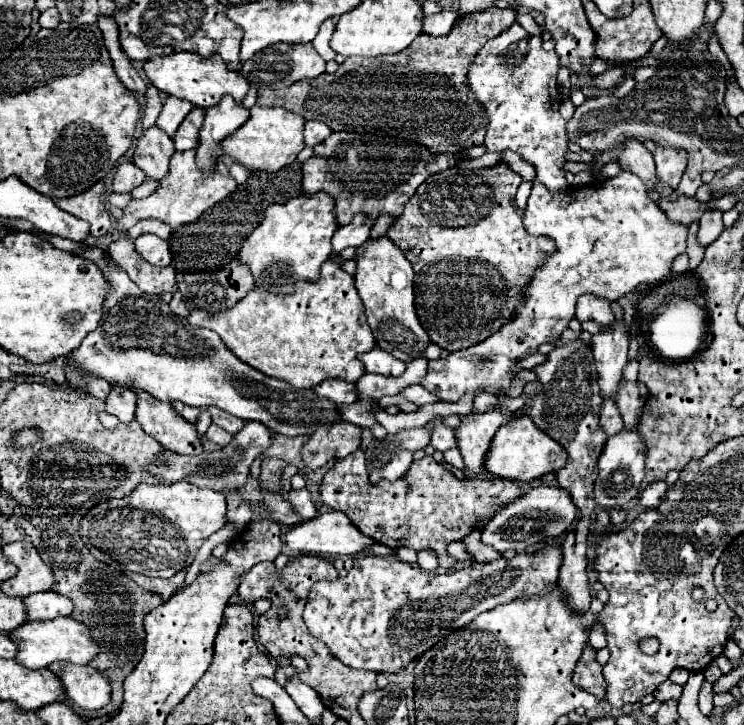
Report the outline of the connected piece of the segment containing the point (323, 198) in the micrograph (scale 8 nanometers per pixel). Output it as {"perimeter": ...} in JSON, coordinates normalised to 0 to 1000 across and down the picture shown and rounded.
{"perimeter":[[[440,265],[405,268],[386,281],[364,281],[356,290],[353,306],[337,320],[324,342],[324,361],[329,361],[343,386],[343,397],[356,397],[372,406],[391,406],[402,386],[426,386],[431,364],[448,350],[445,328],[456,314],[450,301],[450,276]]]}

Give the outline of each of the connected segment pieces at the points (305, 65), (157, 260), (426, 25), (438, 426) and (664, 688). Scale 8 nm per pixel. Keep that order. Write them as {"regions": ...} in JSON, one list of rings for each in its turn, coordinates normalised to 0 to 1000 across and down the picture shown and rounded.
{"regions":[[[[370,61],[340,74],[324,94],[324,105],[343,121],[383,121],[399,110],[426,108],[437,99],[437,83],[423,72],[421,61]]],[[[192,323],[181,331],[184,348],[206,367],[227,367],[230,364],[230,345],[224,331],[216,331],[206,323]]],[[[595,14],[590,19],[571,22],[569,25],[569,44],[577,50],[601,50],[614,25],[617,25],[617,19],[606,17],[606,14]]],[[[582,577],[582,604],[579,604],[579,615],[590,623],[598,623],[603,618],[612,618],[612,601],[609,601],[609,590],[601,590],[595,585],[595,577]]],[[[894,938],[894,941],[880,952],[880,963],[883,963],[886,968],[913,966],[913,963],[915,963],[915,954],[918,954],[918,946],[910,946],[910,943],[905,943],[902,938]]]]}

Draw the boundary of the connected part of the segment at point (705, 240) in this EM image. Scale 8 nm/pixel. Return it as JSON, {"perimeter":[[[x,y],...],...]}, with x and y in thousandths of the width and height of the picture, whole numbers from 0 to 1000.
{"perimeter":[[[950,290],[942,303],[940,303],[940,323],[937,331],[945,342],[950,342],[956,334],[964,331],[964,326],[972,320],[972,306],[969,306],[972,292],[969,290]]]}

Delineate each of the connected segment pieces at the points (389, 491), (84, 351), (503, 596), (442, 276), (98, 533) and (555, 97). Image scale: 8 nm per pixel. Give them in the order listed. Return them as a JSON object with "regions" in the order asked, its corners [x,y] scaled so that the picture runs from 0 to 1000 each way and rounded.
{"regions":[[[[480,621],[450,637],[429,670],[431,695],[453,706],[461,703],[491,739],[509,750],[531,759],[542,753],[560,761],[582,759],[595,786],[612,781],[612,770],[601,764],[601,750],[622,745],[636,731],[649,731],[671,698],[679,698],[703,681],[700,670],[690,662],[649,657],[628,657],[625,662],[617,662],[579,629],[555,637],[547,659],[536,659],[531,665],[512,662],[499,670],[488,632],[491,623]]],[[[120,339],[120,342],[109,342],[98,350],[128,361],[136,370],[136,375],[141,372],[138,381],[147,392],[147,400],[141,408],[138,439],[136,439],[133,450],[112,469],[112,474],[98,488],[93,488],[90,502],[103,505],[114,516],[125,516],[125,519],[136,519],[136,521],[141,519],[141,524],[147,524],[149,530],[165,532],[165,535],[187,532],[214,552],[224,552],[224,554],[243,552],[243,554],[262,560],[262,563],[292,560],[292,563],[297,563],[297,566],[302,566],[329,582],[337,582],[337,579],[351,582],[370,599],[415,601],[415,596],[423,596],[429,588],[450,585],[458,579],[456,563],[445,552],[437,552],[434,546],[423,546],[421,538],[394,535],[391,530],[383,530],[383,524],[367,524],[367,521],[345,513],[343,508],[335,508],[332,502],[319,497],[319,491],[313,491],[305,483],[305,477],[297,472],[297,466],[286,455],[257,450],[249,439],[235,436],[230,430],[227,419],[222,419],[216,411],[203,411],[200,406],[190,403],[176,389],[176,383],[171,381],[171,375],[163,367],[144,359],[141,345],[136,345],[130,339],[128,342]]],[[[733,753],[719,764],[695,764],[687,772],[671,770],[655,778],[636,775],[628,783],[595,792],[577,792],[563,781],[515,767],[480,767],[464,797],[433,800],[419,808],[407,841],[407,855],[418,874],[434,883],[461,916],[501,927],[536,927],[552,910],[560,910],[571,897],[590,888],[609,869],[630,861],[647,844],[663,841],[665,836],[703,819],[738,817],[749,806],[754,775],[754,753]]],[[[679,223],[663,229],[663,232],[649,232],[649,234],[617,234],[617,232],[601,232],[590,240],[577,243],[555,268],[555,276],[550,276],[550,281],[544,281],[542,295],[534,301],[534,306],[523,314],[523,328],[539,342],[542,353],[552,361],[555,372],[558,372],[558,425],[560,425],[560,439],[566,441],[566,450],[571,452],[571,458],[577,461],[577,469],[582,474],[587,474],[590,480],[601,483],[601,486],[612,486],[620,480],[630,480],[636,474],[649,472],[655,463],[660,463],[663,458],[668,458],[695,428],[695,422],[700,419],[703,408],[700,400],[711,392],[716,375],[727,367],[727,359],[733,359],[733,353],[738,353],[743,348],[743,331],[733,328],[733,326],[714,326],[706,320],[703,314],[703,292],[692,284],[692,265],[695,257],[700,254],[700,243],[692,240]]],[[[254,665],[235,668],[187,668],[187,673],[163,690],[144,690],[120,703],[114,714],[106,714],[106,737],[114,739],[114,748],[122,750],[122,759],[136,759],[152,767],[155,775],[163,775],[168,786],[190,789],[195,794],[227,797],[243,783],[257,781],[263,761],[273,748],[305,723],[305,692],[302,681],[284,673],[265,673]]],[[[695,30],[681,41],[681,44],[676,44],[676,47],[671,47],[665,55],[657,55],[652,63],[649,63],[649,69],[638,77],[638,86],[636,86],[636,91],[633,91],[633,97],[630,97],[630,119],[633,119],[633,124],[636,124],[636,130],[644,135],[644,141],[652,146],[652,154],[655,154],[655,163],[657,163],[657,174],[655,174],[655,188],[652,188],[652,204],[657,207],[657,210],[673,210],[673,207],[690,207],[690,210],[695,210],[695,212],[700,212],[708,223],[714,223],[719,232],[722,232],[722,243],[724,243],[724,248],[741,262],[741,265],[757,265],[757,262],[762,262],[762,251],[759,251],[759,237],[754,234],[754,229],[757,229],[757,223],[759,223],[759,218],[757,218],[757,212],[762,210],[762,168],[754,163],[754,157],[751,157],[751,146],[754,146],[754,141],[757,141],[757,135],[754,135],[754,127],[751,127],[751,119],[749,119],[749,99],[751,99],[751,83],[749,83],[749,74],[746,72],[735,72],[735,69],[730,69],[730,55],[727,55],[727,47],[722,47],[722,50],[714,50],[706,39],[700,39]]]]}

